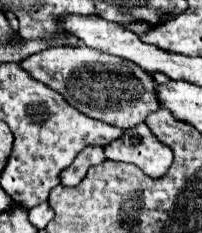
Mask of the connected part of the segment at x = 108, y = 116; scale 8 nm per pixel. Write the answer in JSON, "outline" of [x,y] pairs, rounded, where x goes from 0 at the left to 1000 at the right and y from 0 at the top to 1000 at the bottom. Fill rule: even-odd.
{"outline":[[[267,197],[188,232],[139,240],[99,275],[168,343],[218,352],[238,378],[317,412],[317,429],[396,472],[406,489],[535,524],[584,549],[653,549],[723,515],[743,481],[792,464],[782,446],[782,361],[752,318],[713,309],[644,258],[584,240],[505,232],[436,197]],[[356,318],[356,361],[347,361]]]}

